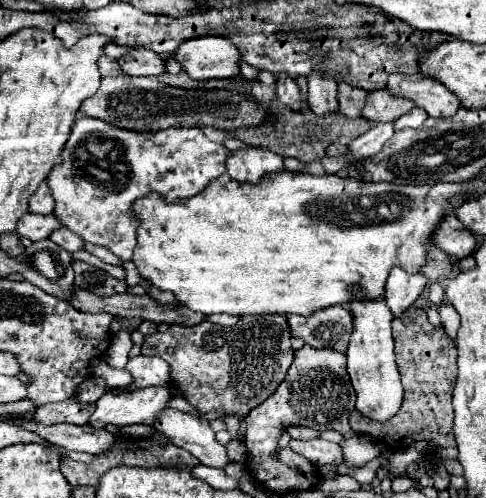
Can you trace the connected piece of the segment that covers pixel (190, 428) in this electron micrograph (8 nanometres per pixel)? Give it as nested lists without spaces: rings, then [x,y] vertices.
[[[168,408],[160,414],[156,430],[164,432],[174,446],[186,448],[202,464],[212,468],[226,468],[232,460],[226,454],[226,448],[216,442],[212,428],[206,420],[194,418],[186,412]]]

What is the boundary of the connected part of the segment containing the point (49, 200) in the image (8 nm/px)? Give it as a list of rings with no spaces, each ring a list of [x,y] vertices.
[[[42,182],[38,186],[38,194],[30,198],[30,212],[34,212],[34,214],[50,214],[50,212],[54,212],[54,198],[52,198],[48,182]]]

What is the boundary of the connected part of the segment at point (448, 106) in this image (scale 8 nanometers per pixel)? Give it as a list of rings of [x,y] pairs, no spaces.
[[[392,74],[388,78],[388,90],[412,98],[416,106],[426,110],[432,118],[450,118],[460,108],[460,98],[456,98],[456,94],[452,94],[442,82],[430,76]]]

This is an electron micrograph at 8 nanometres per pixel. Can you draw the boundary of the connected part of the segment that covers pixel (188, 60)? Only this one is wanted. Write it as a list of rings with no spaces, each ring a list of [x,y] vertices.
[[[208,34],[192,38],[192,42],[184,42],[184,46],[176,50],[174,58],[194,80],[240,76],[240,50],[228,42],[228,38]]]

